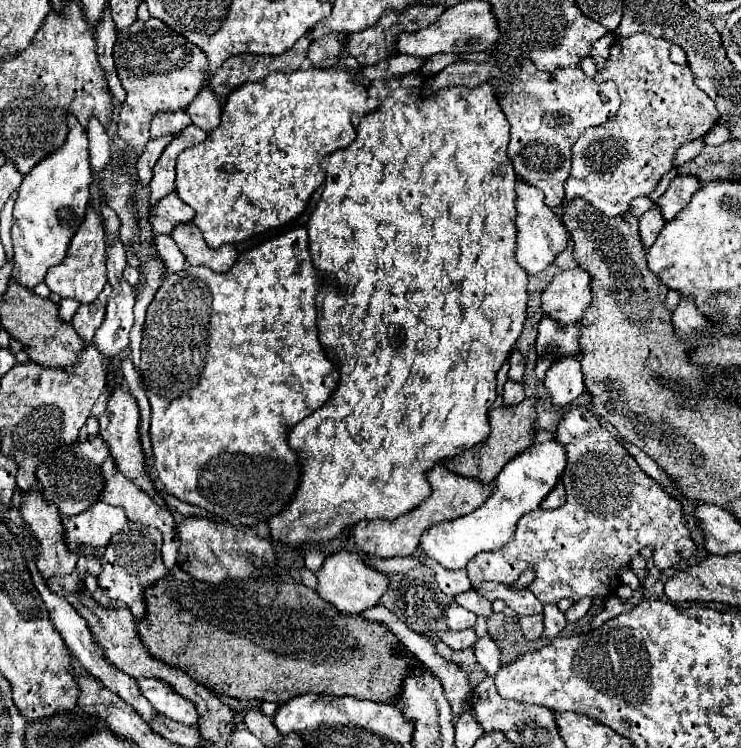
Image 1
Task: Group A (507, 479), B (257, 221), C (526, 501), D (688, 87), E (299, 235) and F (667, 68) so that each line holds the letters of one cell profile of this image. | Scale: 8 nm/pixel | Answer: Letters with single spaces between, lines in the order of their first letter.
A C
B
D F
E

